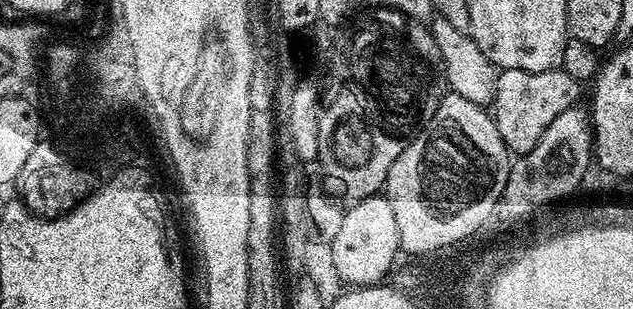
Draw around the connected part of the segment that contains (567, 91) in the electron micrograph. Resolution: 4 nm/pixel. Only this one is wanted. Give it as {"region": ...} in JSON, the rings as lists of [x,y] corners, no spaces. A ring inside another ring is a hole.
{"region":[[[563,68],[550,69],[540,73],[504,69],[495,78],[495,99],[493,116],[497,131],[501,131],[501,139],[512,154],[522,155],[533,151],[545,135],[545,127],[561,115],[570,105],[576,104],[575,97],[581,89],[580,82],[574,81]]]}

